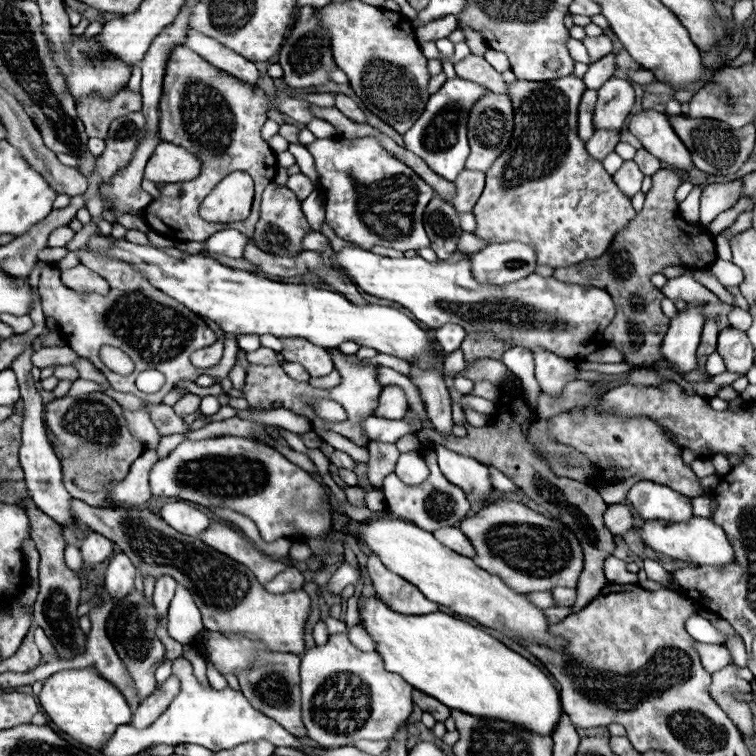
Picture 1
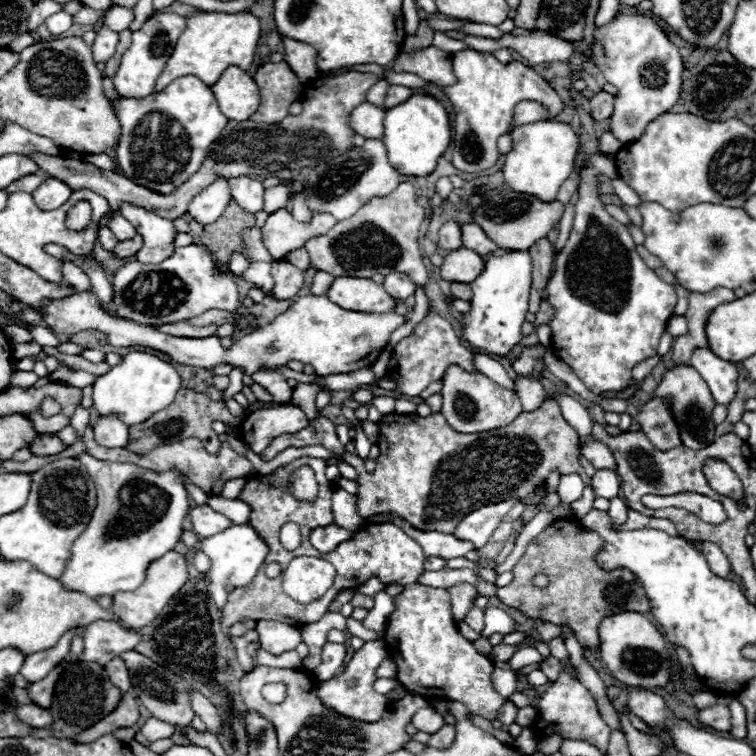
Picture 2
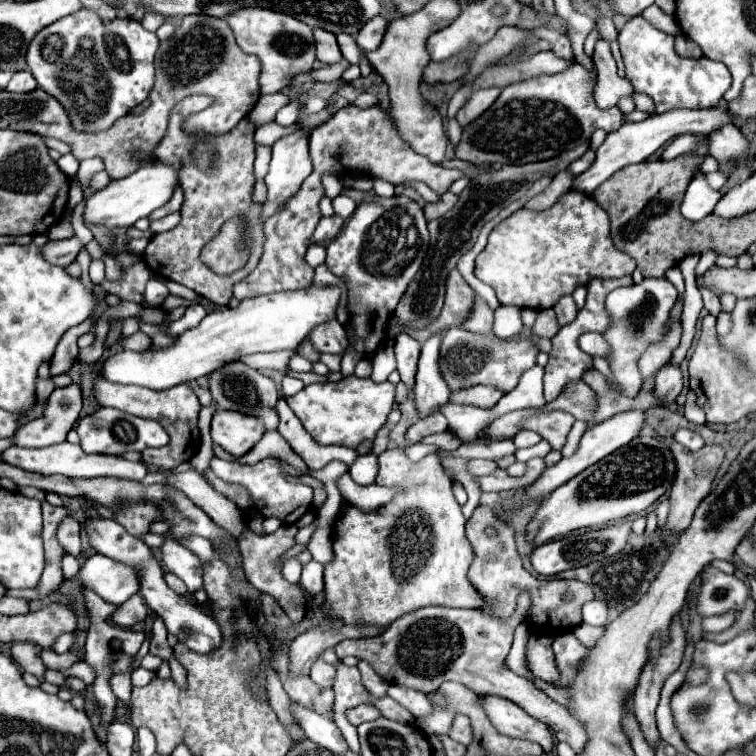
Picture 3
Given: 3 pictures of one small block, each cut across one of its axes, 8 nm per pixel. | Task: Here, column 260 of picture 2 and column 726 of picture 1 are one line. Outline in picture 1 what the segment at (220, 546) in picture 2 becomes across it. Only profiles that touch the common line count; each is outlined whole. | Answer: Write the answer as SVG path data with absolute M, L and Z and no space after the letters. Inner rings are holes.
M692 516L688 522L664 522L664 520L646 520L640 528L640 538L648 548L670 556L674 560L690 562L694 566L726 566L734 558L734 550L720 526L710 518Z

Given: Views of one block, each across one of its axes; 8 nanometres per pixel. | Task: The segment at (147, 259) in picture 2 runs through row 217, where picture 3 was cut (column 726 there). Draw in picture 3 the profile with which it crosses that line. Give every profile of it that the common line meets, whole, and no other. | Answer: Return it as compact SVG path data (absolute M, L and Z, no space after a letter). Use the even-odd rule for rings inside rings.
M724 124L708 134L708 154L716 160L744 160L746 152L748 140L732 124Z

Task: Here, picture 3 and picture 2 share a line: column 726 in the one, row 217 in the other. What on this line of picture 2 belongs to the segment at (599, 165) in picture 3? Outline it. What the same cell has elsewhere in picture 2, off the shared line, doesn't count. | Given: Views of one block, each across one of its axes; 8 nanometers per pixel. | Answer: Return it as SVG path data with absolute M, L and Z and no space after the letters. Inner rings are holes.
M114 214L108 220L108 228L112 230L112 234L116 234L118 240L128 240L128 238L134 238L134 234L136 234L136 228L120 214Z

